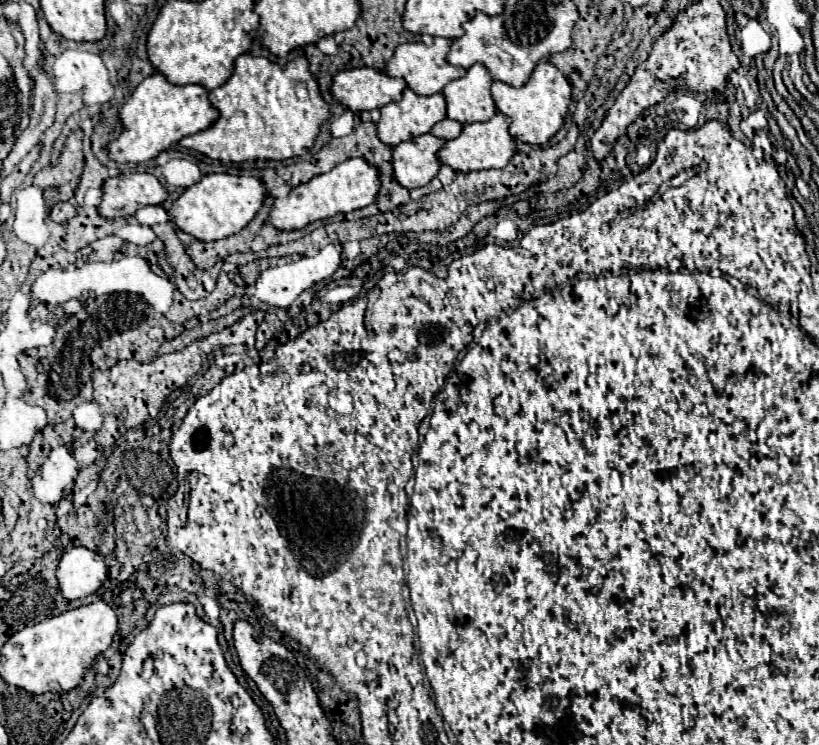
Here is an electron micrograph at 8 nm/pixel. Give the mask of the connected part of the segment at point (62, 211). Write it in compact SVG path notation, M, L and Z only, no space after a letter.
M64 201L64 203L56 203L54 207L52 207L52 211L50 211L50 219L52 221L56 221L56 223L66 223L68 219L72 219L76 215L76 209L68 203L68 201Z

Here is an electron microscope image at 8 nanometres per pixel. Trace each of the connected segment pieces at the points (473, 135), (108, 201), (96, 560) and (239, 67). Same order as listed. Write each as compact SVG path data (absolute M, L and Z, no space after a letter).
M496 113L490 121L484 121L484 123L470 123L456 139L446 141L438 157L444 165L450 165L454 171L502 169L516 153L516 139L510 135L508 129L510 129L510 117L506 117L504 113Z
M128 173L104 183L104 197L98 205L100 215L128 217L144 205L160 205L168 199L166 187L150 173Z
M72 547L62 555L56 577L60 593L72 601L98 591L106 573L104 559L98 553L86 547Z
M244 53L236 59L232 77L222 87L210 91L210 103L220 111L220 117L206 131L184 137L180 145L222 163L306 155L322 123L330 117L330 105L322 99L306 57L296 57L286 65L278 65L266 57Z

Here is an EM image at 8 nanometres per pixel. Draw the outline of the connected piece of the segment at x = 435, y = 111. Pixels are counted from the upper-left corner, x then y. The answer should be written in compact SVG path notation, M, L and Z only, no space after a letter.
M404 89L404 95L400 101L396 103L388 103L380 109L382 117L378 121L378 137L380 141L388 143L390 147L396 147L398 143L402 141L408 141L408 139L414 139L418 135L424 135L428 133L440 119L446 117L446 101L444 101L444 95L442 93L436 93L436 95L418 95L414 93L412 89Z

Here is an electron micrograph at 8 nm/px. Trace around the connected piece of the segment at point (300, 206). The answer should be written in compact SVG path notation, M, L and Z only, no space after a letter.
M346 159L344 163L336 165L332 171L316 175L308 183L302 183L292 189L292 193L284 199L276 199L272 211L270 211L270 223L276 229L302 229L312 221L334 217L338 213L348 213L360 207L366 207L376 201L376 195L380 191L380 171L366 159Z

